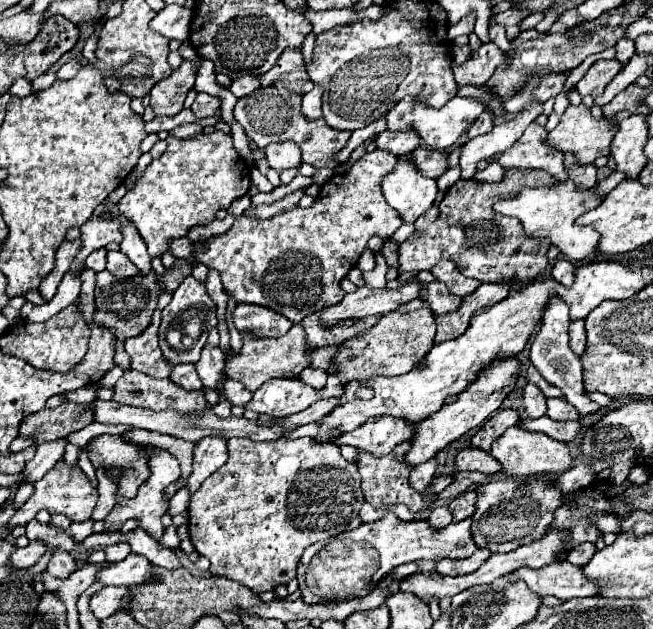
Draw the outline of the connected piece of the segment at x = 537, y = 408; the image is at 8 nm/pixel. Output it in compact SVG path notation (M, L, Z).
M528 382L526 388L524 388L524 394L522 394L522 400L524 400L524 406L526 406L526 414L530 418L540 418L540 416L546 414L546 398L538 390L538 386Z

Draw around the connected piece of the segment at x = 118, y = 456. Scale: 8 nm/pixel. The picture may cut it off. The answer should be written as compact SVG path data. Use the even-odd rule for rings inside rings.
M96 436L88 444L88 456L94 466L120 466L126 472L122 474L122 480L118 482L118 498L134 498L138 492L138 486L142 480L148 478L148 460L144 454L138 454L138 448L130 442L126 442L122 436Z

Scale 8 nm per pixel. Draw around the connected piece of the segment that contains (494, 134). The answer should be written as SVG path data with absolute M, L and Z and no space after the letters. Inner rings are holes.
M532 102L528 104L518 118L504 122L500 126L494 126L492 132L482 134L478 138L468 140L460 150L460 168L462 168L462 178L470 180L472 174L476 172L476 164L484 158L492 158L494 154L510 148L524 132L524 128L538 116L542 114L542 104Z

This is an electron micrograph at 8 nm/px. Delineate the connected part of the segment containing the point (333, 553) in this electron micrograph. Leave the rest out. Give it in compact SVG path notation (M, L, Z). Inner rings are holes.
M388 512L382 520L376 520L370 524L360 524L356 530L346 530L326 542L316 542L304 550L304 554L298 562L298 584L300 584L300 592L304 596L304 602L306 604L328 604L328 602L342 602L342 600L366 596L396 566L406 564L406 562L416 562L420 558L432 560L432 562L442 560L442 558L468 558L478 550L478 546L472 540L472 534L470 534L470 524L472 524L472 520L466 518L458 524L450 524L448 528L436 532L436 530L430 530L430 526L424 520L404 522L404 520L398 520L392 512Z

